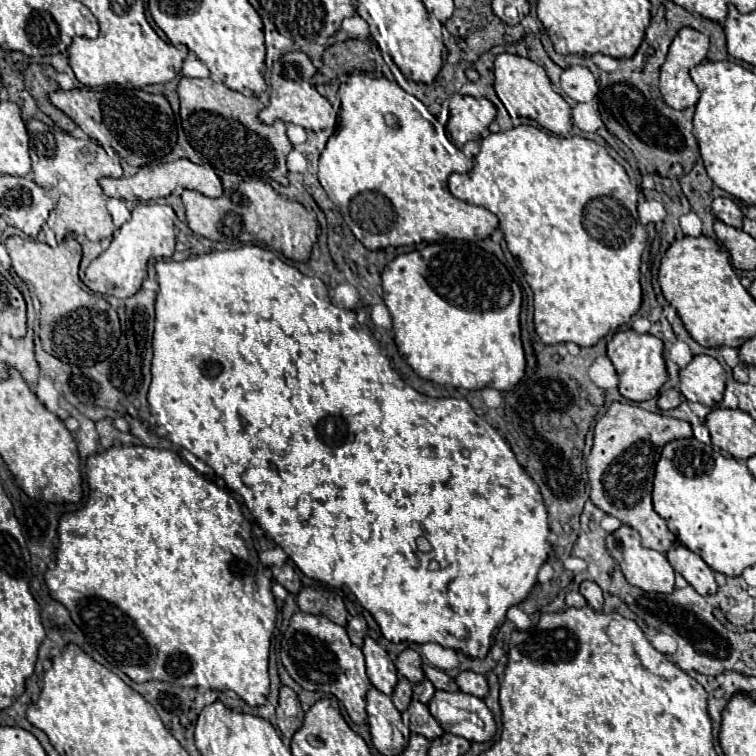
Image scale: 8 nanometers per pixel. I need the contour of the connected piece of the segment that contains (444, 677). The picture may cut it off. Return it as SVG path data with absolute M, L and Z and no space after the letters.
M425 665L423 671L425 671L425 677L435 685L435 689L457 691L457 683L455 683L453 677L449 677L445 671L441 671L441 669L437 669L437 667L431 667L431 665Z

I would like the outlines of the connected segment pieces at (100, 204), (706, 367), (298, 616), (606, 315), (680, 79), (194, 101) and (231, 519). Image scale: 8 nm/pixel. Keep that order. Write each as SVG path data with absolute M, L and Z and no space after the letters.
M39 119L27 121L27 133L29 153L33 161L33 181L45 189L65 189L65 195L61 195L55 207L57 217L61 217L61 221L65 221L71 231L83 233L89 241L101 241L103 237L111 237L115 225L105 207L107 197L99 185L99 179L103 177L101 157L107 155L103 147L93 139L75 139L57 125L47 125Z
M695 355L693 361L679 373L679 391L687 401L697 401L707 407L719 407L725 391L723 367L709 355Z
M297 611L281 641L281 663L287 673L307 691L333 693L347 709L353 723L365 723L365 693L371 689L371 681L365 675L365 659L357 645L349 641L347 629L331 623L323 615L309 615Z
M519 125L509 131L499 131L499 133L489 133L487 137L481 139L481 151L475 157L475 165L469 173L453 173L449 177L449 189L451 193L467 203L479 205L489 209L499 217L499 227L505 235L507 247L511 255L521 263L521 269L525 273L525 281L529 283L533 291L533 323L535 323L535 333L545 345L557 345L557 343L577 343L579 347L591 347L595 345L601 337L605 337L609 331L615 331L623 327L641 307L641 283L639 283L639 265L641 265L641 255L645 251L647 243L647 231L639 223L637 215L637 189L631 185L625 169L607 153L605 147L597 145L595 141L583 139L583 137L561 137L553 135L549 131L541 131L533 125Z
M691 27L679 29L675 39L671 41L667 59L665 59L663 67L661 67L661 83L659 83L659 91L661 91L661 95L663 95L663 99L665 99L665 103L669 107L687 109L687 107L693 107L697 103L701 93L699 93L697 85L693 83L693 79L689 77L689 69L699 65L705 59L707 49L709 49L709 39L703 33L699 33L699 31L691 29Z
M181 77L177 93L181 101L181 125L187 141L197 153L201 153L209 161L213 169L239 173L243 179L259 177L273 179L281 185L289 183L285 157L293 149L293 145L285 135L283 121L265 125L257 119L263 107L261 103L257 105L253 97L245 97L243 93L233 91L213 79Z
M145 445L111 447L105 453L89 455L87 457L87 483L89 483L87 503L77 511L65 513L59 521L59 527L57 527L59 547L57 547L55 567L47 569L43 575L49 595L67 607L73 623L85 633L85 639L89 641L89 645L95 647L109 661L109 665L123 671L135 683L165 681L165 683L181 685L181 687L235 691L251 707L263 705L269 695L267 659L269 659L271 633L275 629L277 607L271 595L271 577L257 557L253 531L251 531L249 521L241 513L241 505L233 499L229 491L217 487L213 481L207 481L203 475L199 475L175 451L149 449Z

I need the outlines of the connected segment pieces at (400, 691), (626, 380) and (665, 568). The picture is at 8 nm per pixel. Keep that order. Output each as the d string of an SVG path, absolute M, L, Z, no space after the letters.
M399 675L399 683L391 695L395 707L399 711L405 711L409 707L409 701L411 701L411 695L413 695L413 683L409 679L405 679L403 675Z
M633 329L617 331L613 335L613 339L607 343L607 357L611 359L611 363L617 369L619 393L625 399L631 399L631 401L637 401L637 403L653 399L653 397L657 397L663 383L669 379L665 359L663 359L663 341L649 335L649 333L641 335Z
M621 525L617 531L607 535L607 551L619 563L625 579L631 585L635 585L643 591L649 591L649 593L671 593L675 589L675 581L673 581L675 573L673 573L673 567L667 561L667 557L659 551L643 547L639 533L635 529L631 529L629 525Z

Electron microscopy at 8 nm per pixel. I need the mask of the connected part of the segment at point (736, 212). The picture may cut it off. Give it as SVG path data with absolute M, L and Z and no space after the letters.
M719 197L719 199L713 201L711 207L713 207L713 215L717 219L721 219L723 223L727 223L731 227L741 227L743 225L743 213L731 199Z

